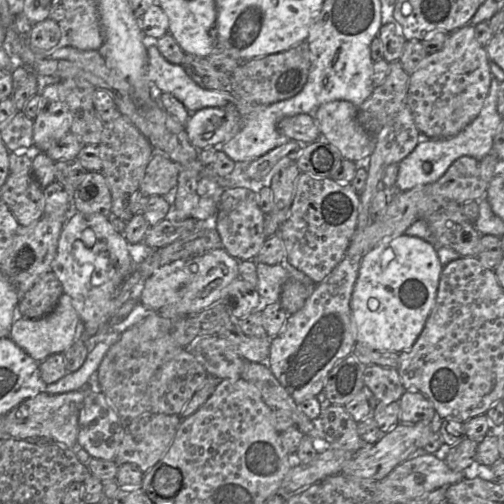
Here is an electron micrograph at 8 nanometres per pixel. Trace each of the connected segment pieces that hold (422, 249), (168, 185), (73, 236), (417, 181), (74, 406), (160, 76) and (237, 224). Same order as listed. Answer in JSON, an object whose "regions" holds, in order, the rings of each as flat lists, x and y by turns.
{"regions":[[[406,234,383,240,367,252,350,300,355,341,378,351,409,350,434,306,442,268,434,245]],[[154,152,140,183,139,190,150,197,171,194,176,185,179,165,161,152]],[[75,213,64,224,51,271,60,281,77,311,84,332,94,336,110,319,110,302,122,282,134,270,134,248,119,233,109,216]],[[491,80,490,90,480,113,465,129,447,139,422,138,414,150,398,164,395,189,406,191,418,185,433,183,461,156,481,159,493,151,493,141,503,121,497,111,497,100,497,80]],[[88,388,77,391,48,394,42,392,27,399,4,417,4,435,21,440,47,439,70,449,77,445,78,418]],[[155,43,147,49,147,78,157,94,169,93,180,101,188,112,203,108,223,108,239,99,231,92,208,90,199,86,184,71,181,64,168,62]],[[227,186,217,197,217,210,211,224,219,233,221,248,230,256,239,261,254,260,267,238,264,233,264,217,255,191,245,187]]]}

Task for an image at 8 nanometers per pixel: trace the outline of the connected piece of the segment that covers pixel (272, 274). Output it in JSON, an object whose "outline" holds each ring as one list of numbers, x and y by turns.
{"outline":[[286,260,277,265,256,262,256,270,256,290,261,297,262,305,279,302,282,284,288,278,302,282,310,290,316,285,306,274,291,266]]}

